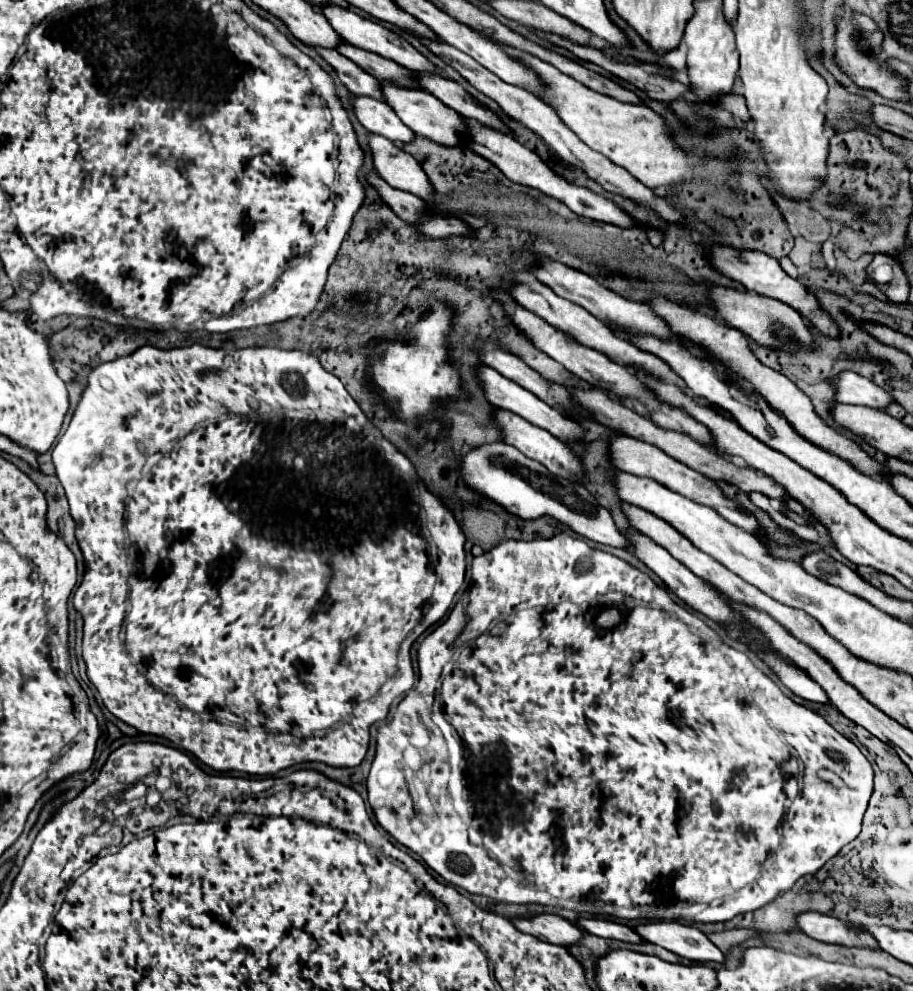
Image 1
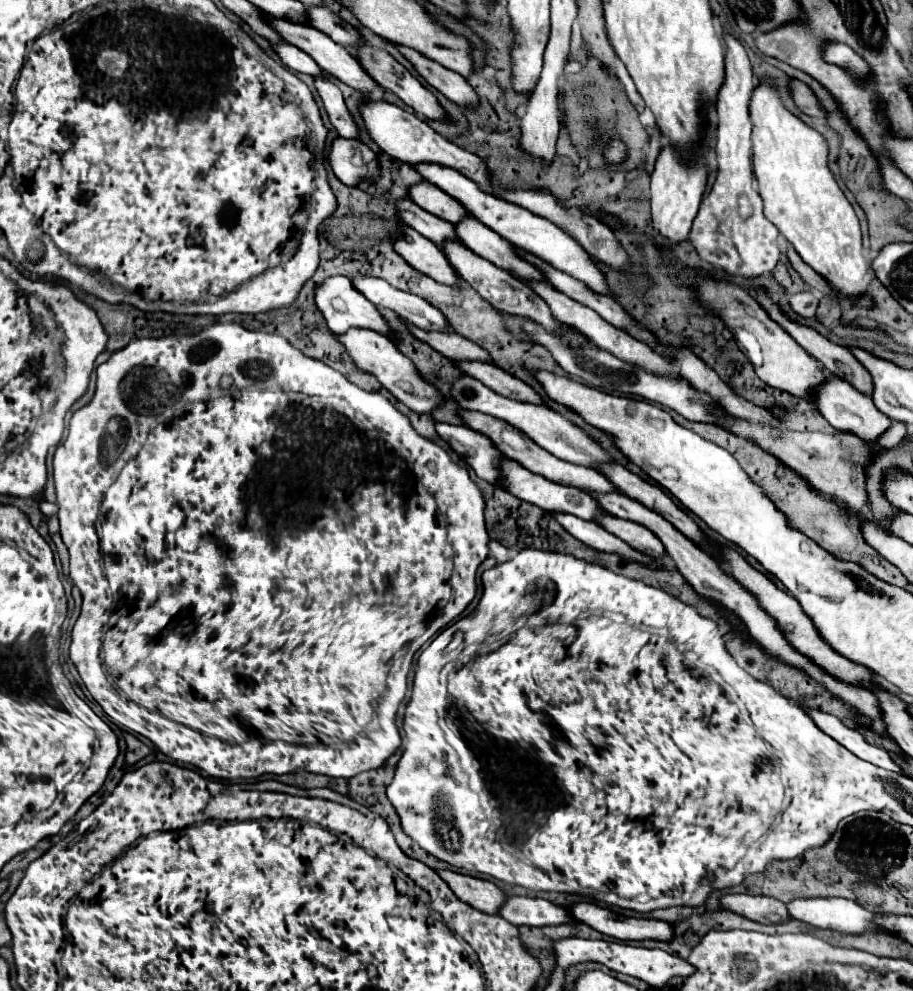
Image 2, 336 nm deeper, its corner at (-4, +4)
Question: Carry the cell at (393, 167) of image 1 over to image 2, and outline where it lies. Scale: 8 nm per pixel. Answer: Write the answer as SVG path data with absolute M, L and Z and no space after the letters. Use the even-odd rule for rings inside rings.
M316 78L316 90L318 90L318 94L320 94L322 102L324 102L324 108L326 108L328 116L330 116L330 122L334 124L338 134L342 138L358 138L358 124L354 122L352 114L348 112L338 86L332 84L330 80Z

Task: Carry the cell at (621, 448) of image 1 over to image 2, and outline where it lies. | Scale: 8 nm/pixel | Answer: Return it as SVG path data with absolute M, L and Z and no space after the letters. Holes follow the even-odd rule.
M460 362L458 364L460 370L476 380L480 380L482 384L486 384L488 388L492 388L494 392L518 400L518 402L532 402L532 404L544 404L542 396L528 386L526 382L514 378L512 374L504 372L498 366L490 366L490 364L482 364L482 362Z

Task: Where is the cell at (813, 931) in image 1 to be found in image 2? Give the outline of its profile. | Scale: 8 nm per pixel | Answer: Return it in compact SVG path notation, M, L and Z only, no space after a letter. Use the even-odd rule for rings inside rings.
M728 894L722 898L722 906L736 914L742 914L760 924L780 924L788 922L790 914L784 902L772 896L752 896L752 894Z

